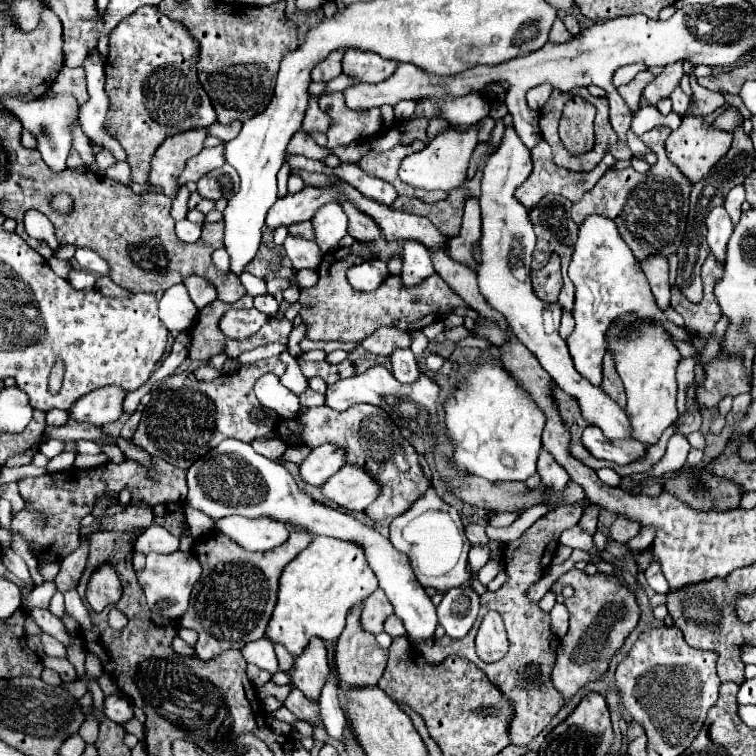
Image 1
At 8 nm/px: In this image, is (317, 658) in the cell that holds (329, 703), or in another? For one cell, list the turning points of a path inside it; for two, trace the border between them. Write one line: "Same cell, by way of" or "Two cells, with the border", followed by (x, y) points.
Two cells, with the border (319, 701), (323, 685), (327, 682), (330, 660)

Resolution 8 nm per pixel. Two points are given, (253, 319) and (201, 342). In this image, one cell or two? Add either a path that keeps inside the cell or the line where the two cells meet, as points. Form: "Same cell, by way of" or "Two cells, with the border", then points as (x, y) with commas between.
Two cells, with the border (227, 339), (227, 336), (220, 330), (222, 316), (230, 310), (254, 307)

